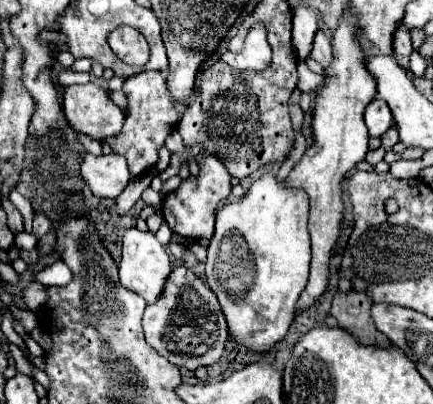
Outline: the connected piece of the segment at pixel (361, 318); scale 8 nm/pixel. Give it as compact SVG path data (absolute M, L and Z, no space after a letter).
M354 289L346 293L338 291L334 295L330 315L338 323L338 327L352 333L360 343L388 347L390 341L372 323L372 317L370 317L372 303L374 301L370 301L368 295L362 291L354 291Z

